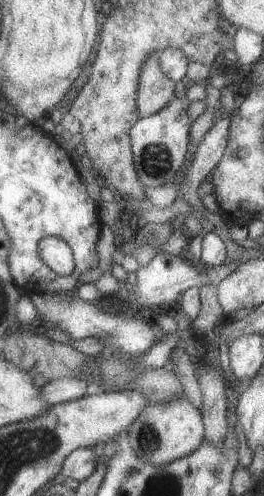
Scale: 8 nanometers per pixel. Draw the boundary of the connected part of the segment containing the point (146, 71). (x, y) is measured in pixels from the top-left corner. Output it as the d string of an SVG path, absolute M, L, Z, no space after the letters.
M158 52L150 55L143 66L139 109L142 118L163 111L173 100L176 100L177 82L164 72Z

